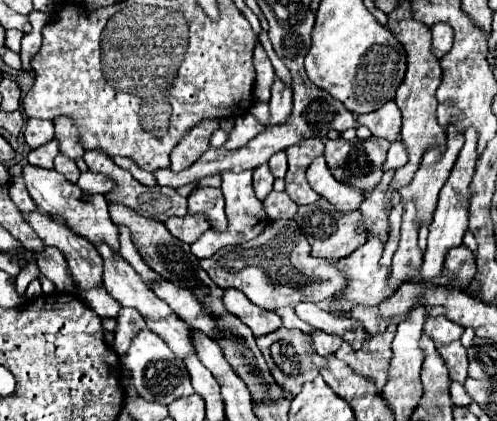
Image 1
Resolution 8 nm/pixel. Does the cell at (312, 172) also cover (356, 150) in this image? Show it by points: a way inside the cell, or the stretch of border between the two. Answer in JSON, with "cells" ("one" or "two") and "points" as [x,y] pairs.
{"cells":"two","points":[[323,156],[335,179],[368,192]]}

